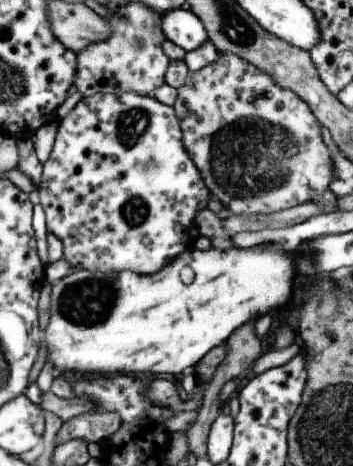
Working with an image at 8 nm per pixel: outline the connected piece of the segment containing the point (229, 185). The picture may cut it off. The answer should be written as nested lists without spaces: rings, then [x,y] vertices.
[[[220,53],[219,57],[196,72],[190,71],[188,82],[177,88],[176,100],[172,108],[175,110],[176,118],[183,134],[183,143],[188,156],[192,159],[194,166],[201,172],[204,184],[209,188],[214,199],[220,200],[223,208],[230,210],[232,215],[269,215],[295,206],[310,203],[313,195],[324,194],[333,181],[333,160],[330,149],[326,146],[321,135],[321,124],[310,107],[296,93],[290,89],[283,89],[276,81],[264,71],[257,69],[253,64],[232,53]]]

